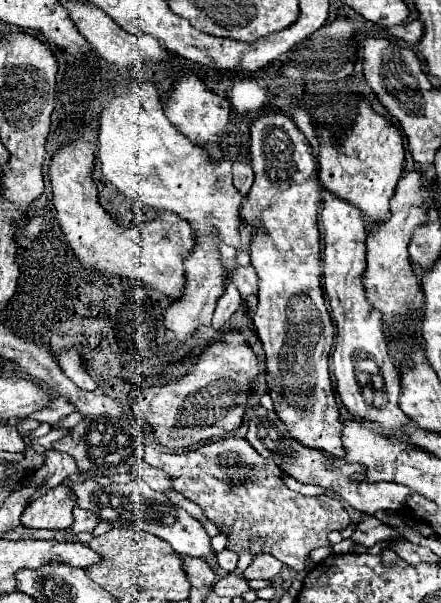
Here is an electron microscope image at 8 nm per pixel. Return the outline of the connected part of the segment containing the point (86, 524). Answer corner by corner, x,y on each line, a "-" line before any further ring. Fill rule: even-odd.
79,506
73,508
73,518
75,518
75,522
73,522
71,530
73,530
75,534
79,534
79,532
93,532
95,526
97,526
97,522
99,522
93,512
83,510
83,508
79,508

